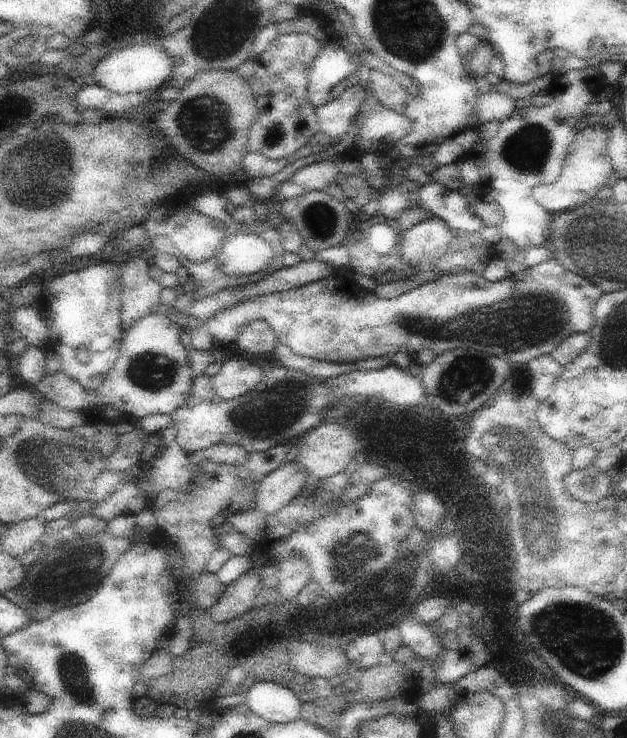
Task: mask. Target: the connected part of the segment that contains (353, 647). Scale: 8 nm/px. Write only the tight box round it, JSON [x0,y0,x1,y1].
[344,633,385,672]

